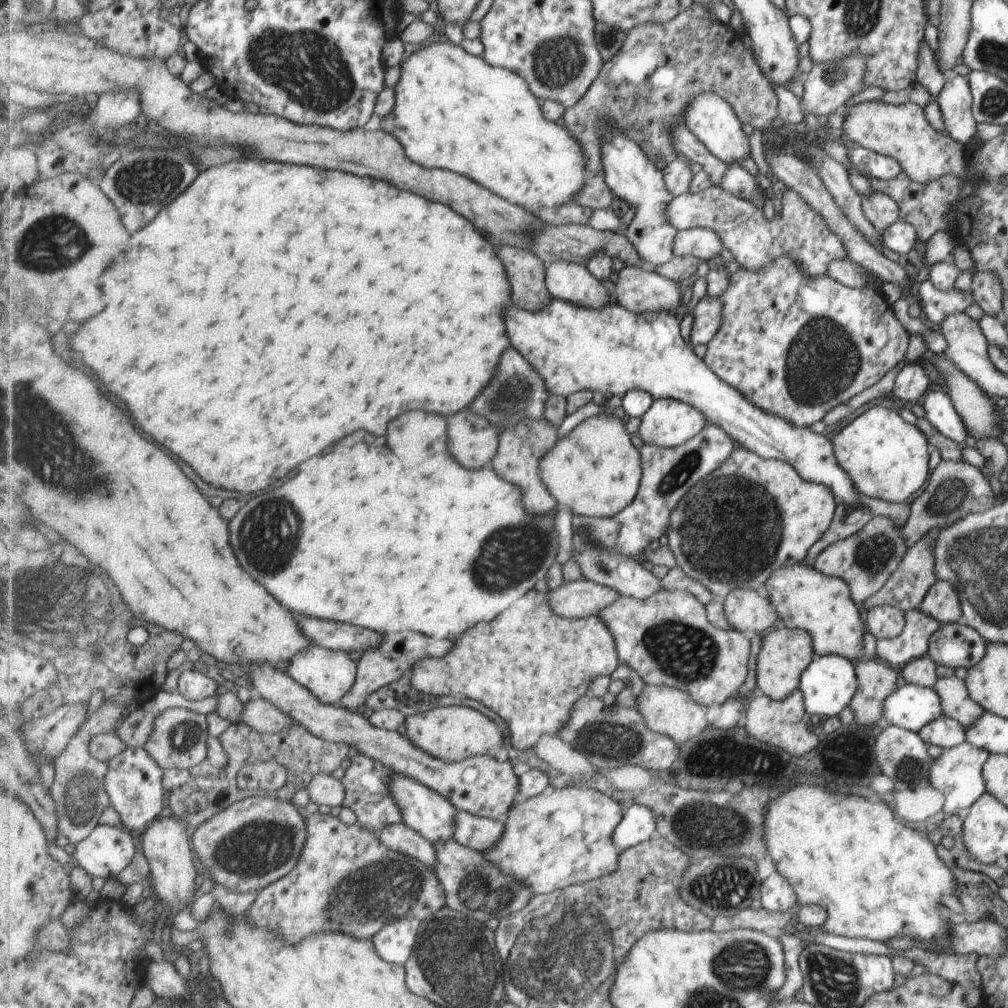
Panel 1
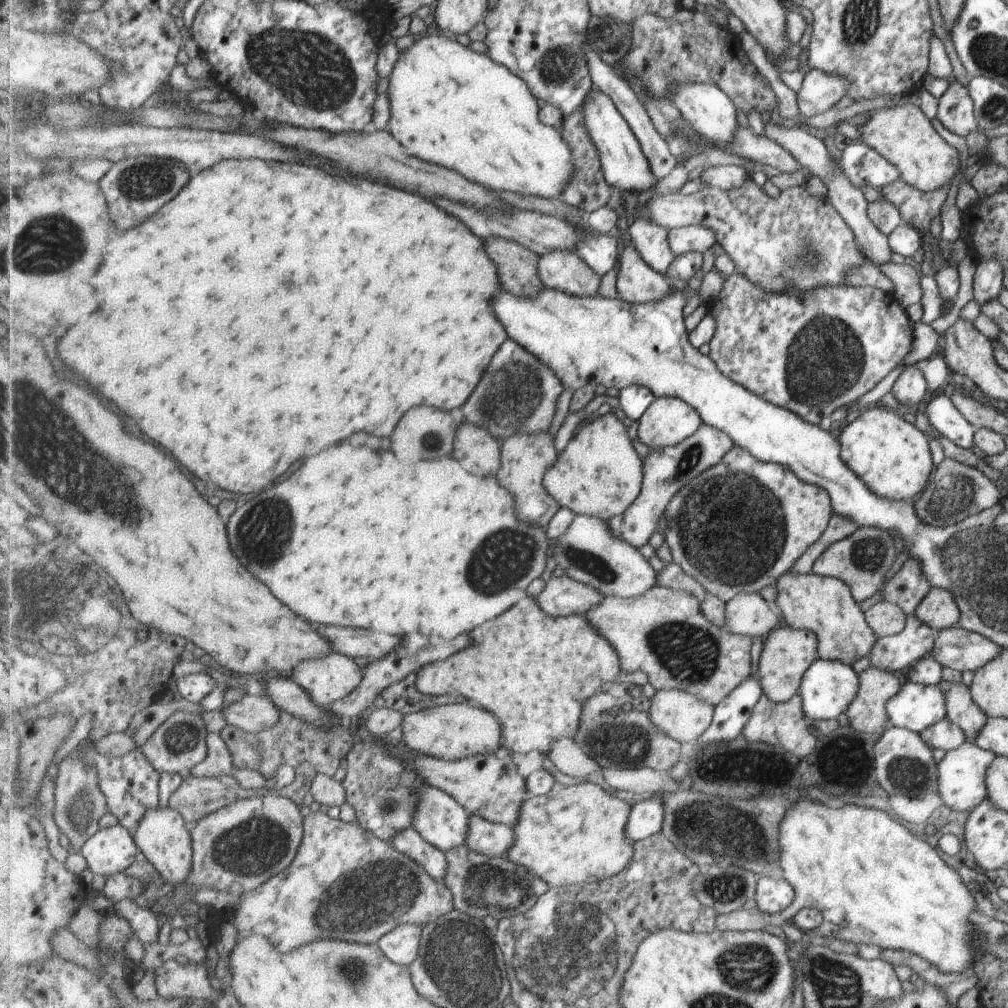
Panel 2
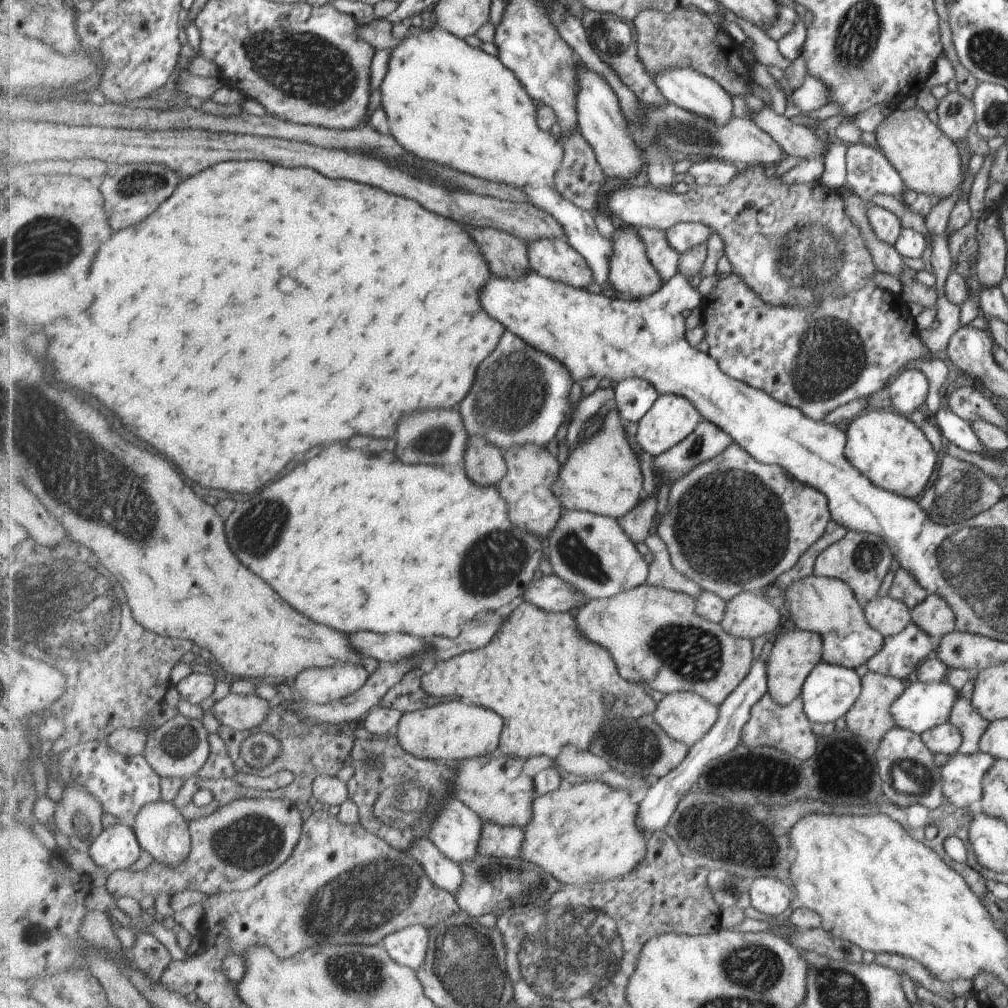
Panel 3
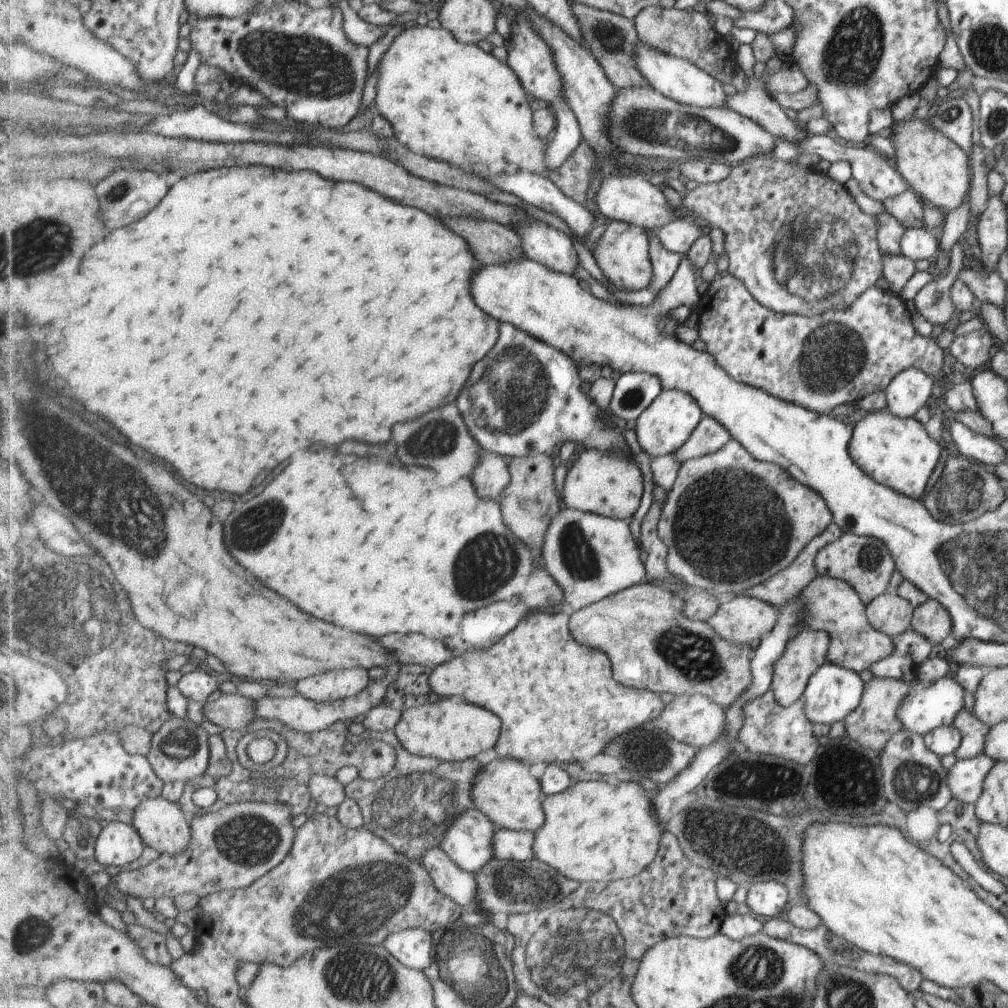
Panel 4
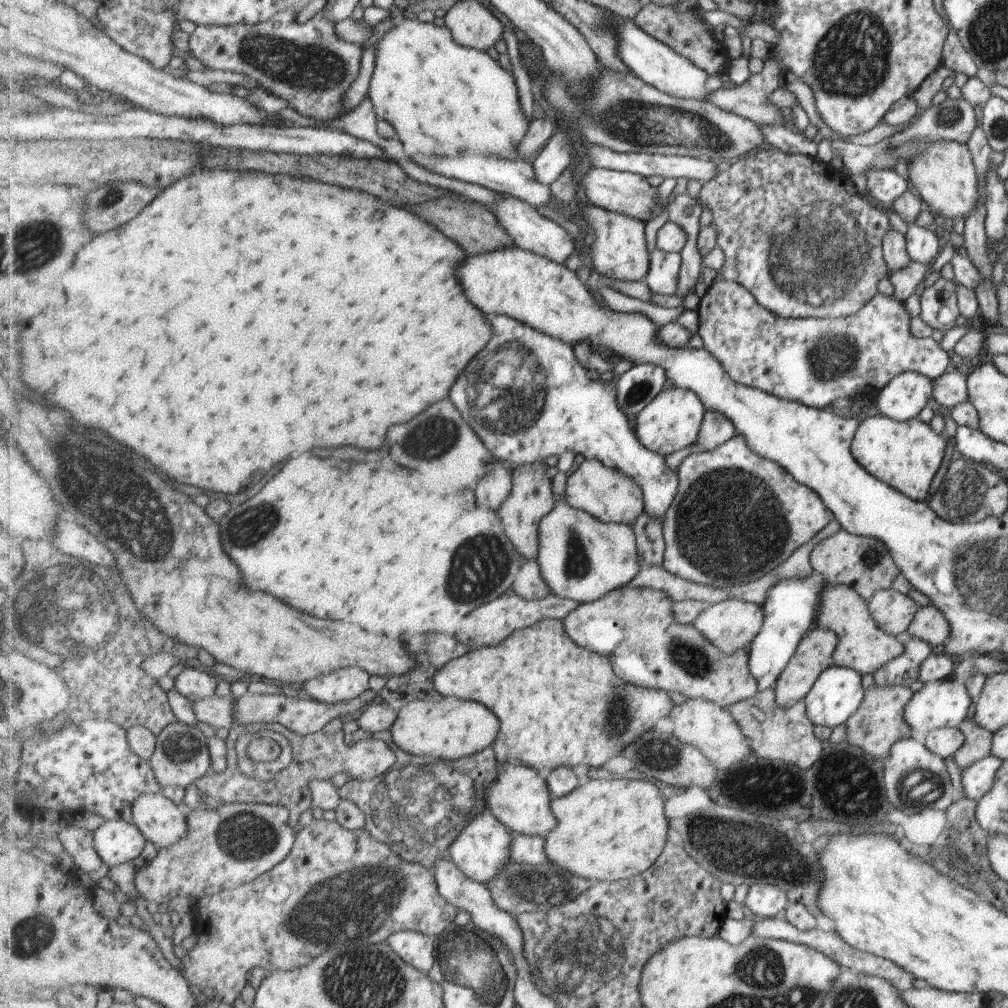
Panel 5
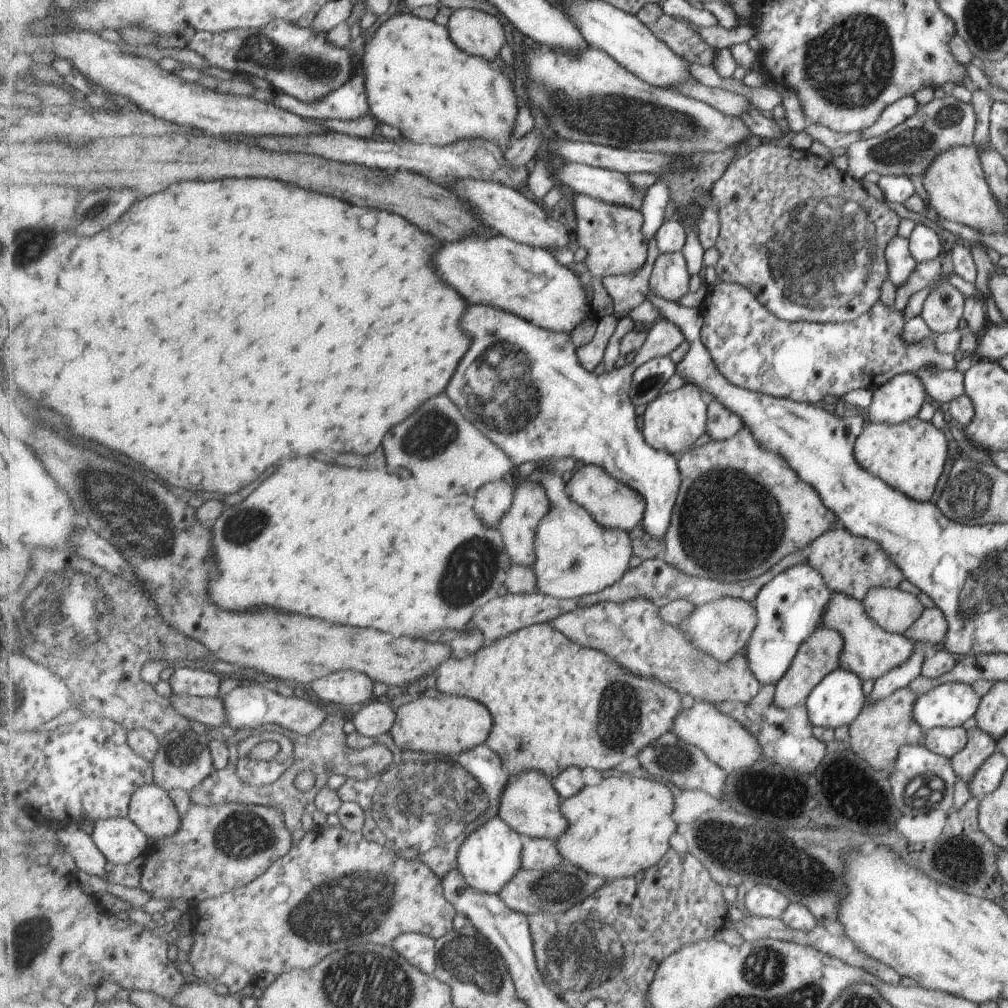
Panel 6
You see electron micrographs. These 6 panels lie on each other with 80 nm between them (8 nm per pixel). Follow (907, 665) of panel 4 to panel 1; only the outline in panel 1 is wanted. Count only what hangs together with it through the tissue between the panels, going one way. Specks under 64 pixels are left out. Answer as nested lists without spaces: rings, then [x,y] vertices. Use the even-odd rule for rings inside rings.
[[[918,608],[906,610],[904,628],[899,636],[892,639],[879,639],[875,643],[875,658],[885,660],[894,667],[902,667],[912,658],[926,654],[928,638],[941,624]]]

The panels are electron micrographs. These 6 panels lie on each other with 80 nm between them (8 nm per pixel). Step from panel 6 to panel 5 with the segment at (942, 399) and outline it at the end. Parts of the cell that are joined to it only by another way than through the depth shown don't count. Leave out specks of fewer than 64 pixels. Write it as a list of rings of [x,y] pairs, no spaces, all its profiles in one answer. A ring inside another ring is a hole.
[[[958,371],[946,372],[930,381],[931,396],[938,405],[951,409],[968,401],[966,376]]]

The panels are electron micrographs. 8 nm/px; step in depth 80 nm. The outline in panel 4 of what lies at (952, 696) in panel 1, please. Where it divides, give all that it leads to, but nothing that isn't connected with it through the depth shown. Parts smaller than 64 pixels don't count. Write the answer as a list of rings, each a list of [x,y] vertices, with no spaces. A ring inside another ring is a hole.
[[[961,708],[953,724],[960,732],[960,746],[953,752],[957,759],[972,759],[974,756],[983,754],[985,736],[987,736],[988,725],[983,724],[972,711]]]

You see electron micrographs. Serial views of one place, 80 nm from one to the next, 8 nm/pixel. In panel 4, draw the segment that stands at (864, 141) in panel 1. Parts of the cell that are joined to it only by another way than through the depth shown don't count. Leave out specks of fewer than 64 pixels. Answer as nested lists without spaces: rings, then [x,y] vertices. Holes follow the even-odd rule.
[[[909,117],[895,121],[890,126],[890,142],[894,159],[891,161],[897,172],[904,177],[909,190],[927,206],[938,206],[950,211],[961,204],[970,188],[969,156],[960,145],[933,128],[925,119]]]

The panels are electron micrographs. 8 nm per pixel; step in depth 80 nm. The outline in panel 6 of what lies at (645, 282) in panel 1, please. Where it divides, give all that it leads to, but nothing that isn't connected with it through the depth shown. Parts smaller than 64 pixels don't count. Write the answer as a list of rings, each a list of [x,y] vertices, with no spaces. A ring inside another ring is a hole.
[[[582,193],[573,195],[572,207],[577,228],[578,245],[587,250],[584,263],[593,278],[605,280],[613,275],[635,274],[647,262],[647,242],[644,237],[644,214],[637,208],[611,204]]]

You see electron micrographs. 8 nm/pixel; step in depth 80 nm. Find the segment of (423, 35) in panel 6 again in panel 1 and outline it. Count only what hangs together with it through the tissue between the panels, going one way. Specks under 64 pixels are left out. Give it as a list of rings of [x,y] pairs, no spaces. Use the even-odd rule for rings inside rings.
[[[438,40],[431,46],[426,44],[425,48],[415,52],[402,64],[402,75],[396,86],[396,105],[393,113],[396,114],[394,136],[404,145],[406,155],[413,162],[424,166],[426,169],[447,169],[469,177],[491,190],[491,192],[497,193],[501,198],[526,209],[537,209],[538,207],[553,209],[561,208],[562,205],[568,205],[569,203],[576,203],[575,200],[589,180],[588,158],[582,144],[573,136],[573,133],[565,124],[559,126],[559,124],[548,120],[544,115],[543,103],[532,91],[528,80],[525,80],[524,76],[505,67],[494,67],[484,59],[483,55],[473,56],[469,52],[465,52],[461,46],[448,40]]]

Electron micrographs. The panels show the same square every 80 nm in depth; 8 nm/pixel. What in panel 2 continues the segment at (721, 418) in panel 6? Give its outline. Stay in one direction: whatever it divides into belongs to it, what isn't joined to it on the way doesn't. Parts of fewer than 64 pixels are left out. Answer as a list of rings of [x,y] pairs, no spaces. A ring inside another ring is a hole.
[[[702,422],[691,436],[680,443],[660,449],[649,449],[644,460],[644,484],[641,494],[623,515],[608,520],[611,532],[636,549],[649,544],[651,536],[659,526],[661,516],[668,510],[672,496],[690,480],[696,479],[703,471],[719,463],[732,445],[732,439],[726,433]]]

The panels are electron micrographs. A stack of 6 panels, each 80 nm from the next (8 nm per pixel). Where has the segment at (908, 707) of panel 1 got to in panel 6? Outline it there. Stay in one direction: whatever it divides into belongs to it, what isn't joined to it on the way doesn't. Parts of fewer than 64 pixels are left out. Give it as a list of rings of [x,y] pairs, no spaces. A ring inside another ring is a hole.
[[[957,682],[944,683],[927,692],[927,694],[917,696],[913,717],[924,732],[933,728],[961,727],[966,720],[976,715],[980,700],[981,698],[977,696],[970,685]]]

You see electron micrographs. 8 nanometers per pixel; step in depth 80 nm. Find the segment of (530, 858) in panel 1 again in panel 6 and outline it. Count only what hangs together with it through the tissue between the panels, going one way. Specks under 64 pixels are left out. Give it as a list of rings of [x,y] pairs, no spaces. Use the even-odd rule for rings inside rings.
[[[630,774],[626,776],[617,776],[615,778],[603,779],[603,781],[597,786],[586,786],[573,798],[569,800],[562,800],[561,812],[569,818],[569,832],[565,832],[559,840],[557,840],[557,850],[561,854],[561,858],[565,862],[572,862],[575,866],[584,870],[588,874],[594,874],[597,876],[603,876],[603,878],[611,879],[625,879],[634,876],[640,876],[644,874],[646,869],[652,868],[657,864],[661,863],[661,860],[667,856],[669,852],[669,834],[673,834],[675,830],[675,824],[671,820],[671,806],[673,806],[673,798],[669,794],[669,783],[662,780],[661,782],[657,780],[649,780],[649,778],[639,778],[631,776]]]

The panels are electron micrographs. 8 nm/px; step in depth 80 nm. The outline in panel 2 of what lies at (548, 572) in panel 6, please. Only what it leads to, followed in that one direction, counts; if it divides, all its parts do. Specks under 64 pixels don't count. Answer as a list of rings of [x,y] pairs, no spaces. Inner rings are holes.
[[[576,515],[565,534],[553,540],[552,553],[557,565],[561,565],[566,570],[567,576],[602,590],[607,597],[643,596],[658,584],[657,574],[655,574],[653,566],[641,556],[634,546],[631,546],[627,541],[617,538],[611,532],[608,521],[597,517]]]

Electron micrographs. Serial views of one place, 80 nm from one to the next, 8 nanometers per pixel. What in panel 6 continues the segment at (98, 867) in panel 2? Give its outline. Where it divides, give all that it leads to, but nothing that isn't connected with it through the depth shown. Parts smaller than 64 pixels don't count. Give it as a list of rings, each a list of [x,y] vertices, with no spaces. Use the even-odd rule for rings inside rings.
[[[115,817],[94,822],[92,832],[97,848],[113,865],[126,865],[145,855],[151,845],[136,821]]]

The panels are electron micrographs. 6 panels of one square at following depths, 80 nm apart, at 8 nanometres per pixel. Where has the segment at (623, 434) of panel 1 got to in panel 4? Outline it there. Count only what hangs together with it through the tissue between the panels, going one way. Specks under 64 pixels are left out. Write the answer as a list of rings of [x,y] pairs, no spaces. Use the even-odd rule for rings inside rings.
[[[583,448],[568,467],[561,494],[565,507],[628,522],[633,518],[645,490],[641,468],[633,459],[628,459],[621,451]]]

